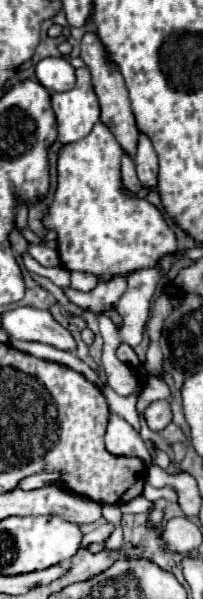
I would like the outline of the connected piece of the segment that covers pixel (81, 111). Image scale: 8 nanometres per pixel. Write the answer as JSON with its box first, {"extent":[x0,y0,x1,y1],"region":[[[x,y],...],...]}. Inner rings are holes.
{"extent":[52,67,98,145],"region":[[[88,67],[76,69],[76,85],[72,91],[52,95],[52,109],[58,123],[58,141],[62,145],[80,141],[92,131],[98,123],[98,99]]]}

